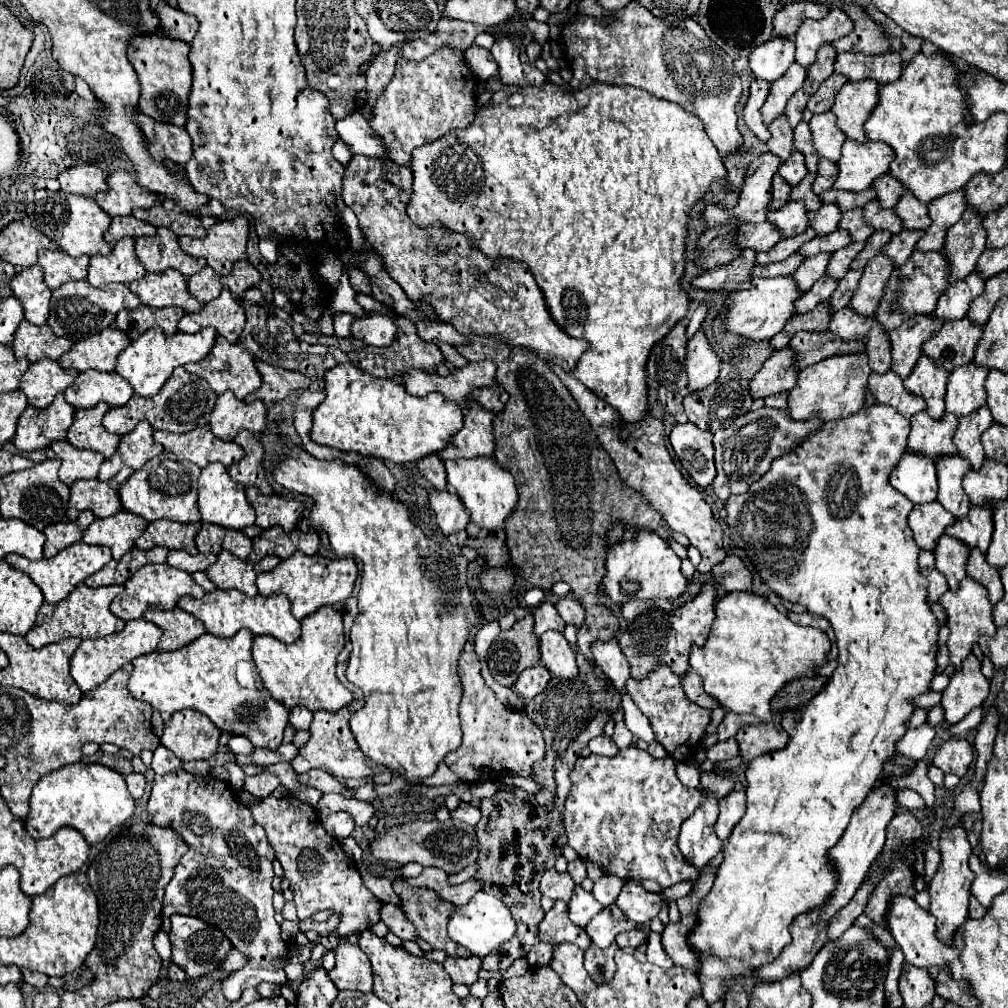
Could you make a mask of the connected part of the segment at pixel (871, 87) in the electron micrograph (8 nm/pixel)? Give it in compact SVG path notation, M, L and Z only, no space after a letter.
M871 79L865 81L847 81L841 91L835 97L835 103L831 111L837 117L837 129L845 133L847 139L865 143L865 131L863 123L869 119L873 107L877 105L879 97L879 85Z

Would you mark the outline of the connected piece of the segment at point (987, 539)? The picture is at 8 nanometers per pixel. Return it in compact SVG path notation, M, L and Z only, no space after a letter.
M971 507L969 515L961 521L955 521L955 525L945 529L945 535L951 535L965 543L969 549L979 547L981 553L987 553L987 547L991 543L991 519L993 511L987 507Z

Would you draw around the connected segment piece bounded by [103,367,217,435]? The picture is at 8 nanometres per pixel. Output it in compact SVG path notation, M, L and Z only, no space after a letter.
M179 367L171 373L171 377L165 381L161 391L153 397L139 397L133 395L125 405L111 407L111 411L103 417L103 425L117 435L125 435L135 429L135 425L143 419L147 419L155 429L167 429L173 433L187 433L195 427L203 427L209 423L209 415L215 407L217 393L205 383L205 379L197 377L195 373L189 373L185 367Z

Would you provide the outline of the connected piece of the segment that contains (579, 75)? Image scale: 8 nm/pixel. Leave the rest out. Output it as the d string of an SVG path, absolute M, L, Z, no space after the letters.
M629 1L625 7L613 11L611 19L577 13L561 31L561 39L567 55L565 61L573 73L573 79L569 81L573 89L587 87L593 81L635 85L697 115L723 157L735 153L743 143L735 115L741 79L735 73L729 55L705 35L703 27L693 17L681 19L681 25L669 25L641 3Z

